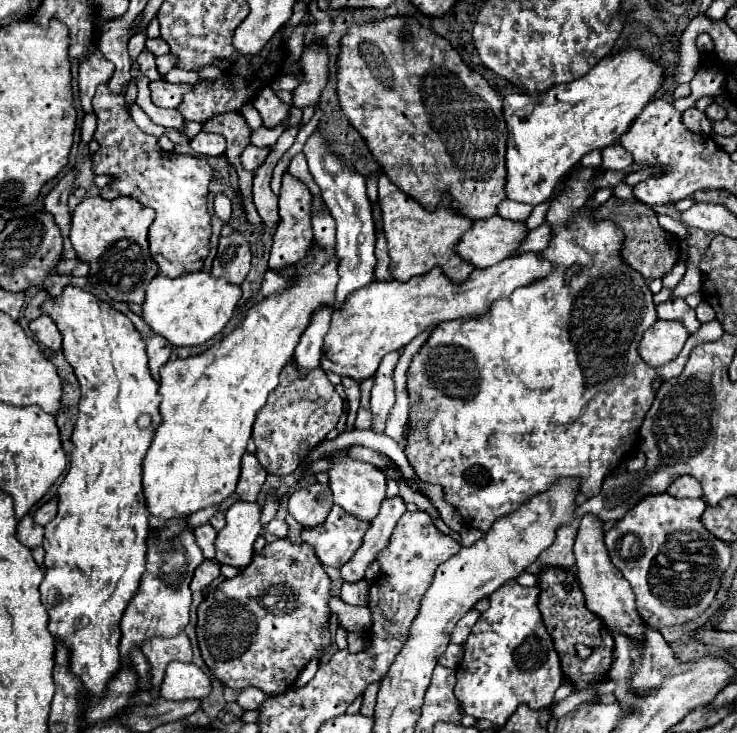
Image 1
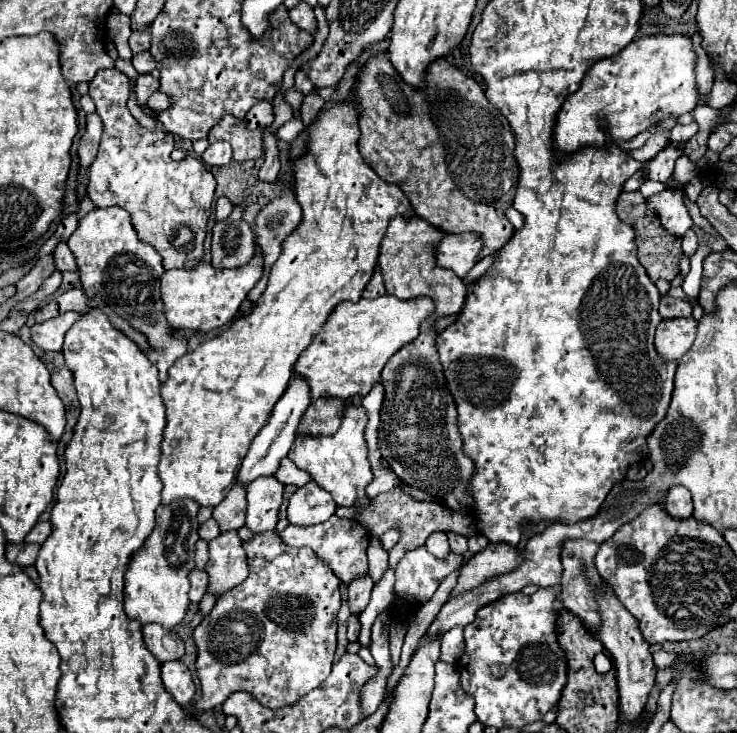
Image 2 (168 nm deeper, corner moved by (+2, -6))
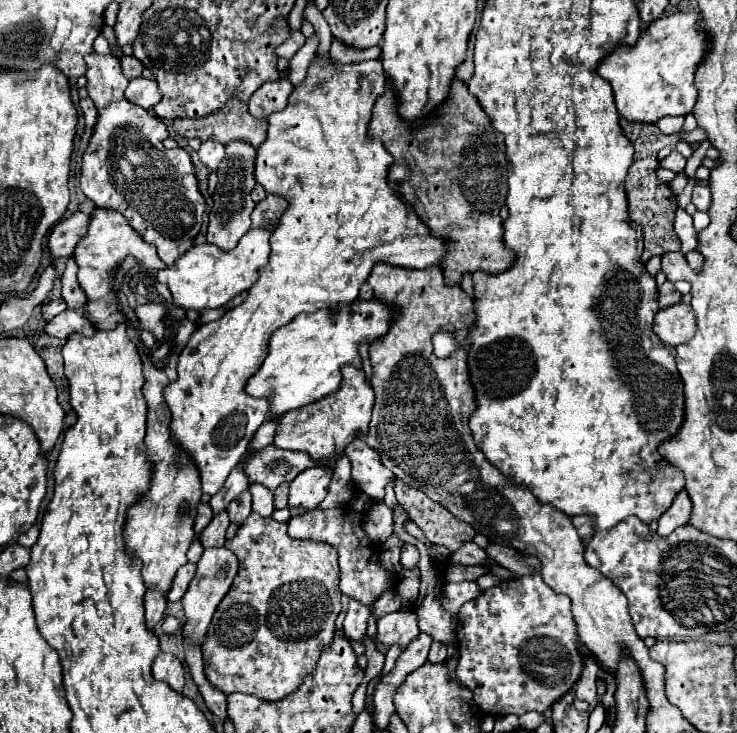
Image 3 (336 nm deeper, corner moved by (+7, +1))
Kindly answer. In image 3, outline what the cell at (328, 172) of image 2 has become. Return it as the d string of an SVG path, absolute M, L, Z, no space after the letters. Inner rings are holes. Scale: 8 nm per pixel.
M317 58L311 62L309 66L309 72L307 72L307 78L305 82L293 90L293 94L289 96L289 104L285 110L281 112L275 112L267 118L269 122L269 130L267 130L267 140L263 146L259 146L257 150L257 160L255 160L255 178L257 182L263 184L263 188L271 194L281 194L289 206L287 210L283 212L281 220L279 220L279 226L277 230L271 234L271 256L269 256L269 264L259 272L259 280L249 288L249 296L245 298L243 304L231 308L221 320L217 322L209 322L209 324L201 324L193 336L189 338L187 346L183 348L181 356L179 356L179 364L177 364L177 380L171 382L163 396L165 396L165 402L169 406L169 412L171 412L171 424L169 424L169 432L171 432L171 440L175 440L177 448L181 454L189 456L189 460L197 466L199 474L201 474L201 486L203 486L203 492L213 496L221 490L221 486L225 484L229 472L239 464L239 460L243 458L243 454L247 452L247 444L251 440L251 436L255 434L255 430L259 428L259 424L267 418L267 408L269 408L269 402L265 402L265 398L253 398L249 394L245 394L245 382L261 368L263 360L267 358L267 342L271 338L271 334L275 330L279 330L281 326L289 324L291 320L295 320L299 314L303 312L313 312L315 308L331 308L331 306L337 306L339 302L345 304L345 302L353 302L359 294L359 288L361 284L369 278L371 274L371 268L375 262L387 262L387 264L393 264L393 266L403 266L403 268L429 268L429 266L435 266L441 262L445 250L449 250L449 242L445 242L445 238L437 238L437 236L431 236L431 230L421 222L421 218L417 218L413 206L409 206L409 202L401 200L399 194L395 194L395 190L389 186L387 182L387 170L389 166L393 164L393 156L385 150L385 146L381 144L381 140L373 140L367 136L367 122L371 120L371 108L377 100L377 94L383 92L383 82L385 82L385 72L381 68L381 62L379 60L365 60L365 62L359 62L359 64L351 64L351 66L343 66L343 68L335 68L333 62L329 62L327 68L323 68L321 64L317 64Z

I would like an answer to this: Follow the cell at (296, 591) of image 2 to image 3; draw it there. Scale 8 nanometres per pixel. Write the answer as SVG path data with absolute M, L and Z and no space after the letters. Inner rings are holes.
M255 512L241 524L235 538L225 542L225 546L239 556L239 572L221 600L221 606L217 606L201 646L205 676L211 686L223 694L243 692L269 702L281 700L287 694L293 694L301 686L301 680L315 670L321 650L333 640L335 618L341 610L337 552L329 544L293 540L287 536L285 524Z

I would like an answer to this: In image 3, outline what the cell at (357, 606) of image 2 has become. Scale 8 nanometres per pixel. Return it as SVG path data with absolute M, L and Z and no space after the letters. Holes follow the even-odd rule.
M349 600L345 622L343 622L343 632L347 638L353 638L361 642L361 636L367 632L367 618L369 618L369 608L361 606L361 602Z

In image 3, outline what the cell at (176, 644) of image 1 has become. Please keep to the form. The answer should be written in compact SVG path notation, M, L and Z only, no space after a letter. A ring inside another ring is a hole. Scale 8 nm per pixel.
M157 590L145 592L145 622L147 622L149 630L153 630L153 626L163 620L165 604L167 604L167 600Z

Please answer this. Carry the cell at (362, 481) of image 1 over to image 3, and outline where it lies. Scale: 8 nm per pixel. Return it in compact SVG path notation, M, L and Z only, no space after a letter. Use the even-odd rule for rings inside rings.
M345 366L341 388L335 394L325 396L319 402L301 406L299 410L289 410L289 414L281 416L279 432L275 436L275 446L307 452L311 458L315 458L315 464L325 464L327 468L333 468L335 462L341 456L345 456L345 448L355 438L359 438L359 434L365 434L365 430L369 430L373 398L375 394L371 386L365 382L363 370Z

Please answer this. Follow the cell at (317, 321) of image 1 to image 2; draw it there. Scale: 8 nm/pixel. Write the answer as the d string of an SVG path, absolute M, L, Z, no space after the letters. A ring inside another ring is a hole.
M292 375L292 381L290 381L286 393L274 407L274 413L270 415L268 423L254 437L254 441L242 461L242 467L238 471L238 485L248 487L254 479L258 479L262 475L274 475L274 469L278 469L278 461L288 455L288 451L296 439L298 423L302 419L302 413L308 409L308 405L310 405L310 399L306 397L306 385L302 385L302 381L294 381L294 375Z

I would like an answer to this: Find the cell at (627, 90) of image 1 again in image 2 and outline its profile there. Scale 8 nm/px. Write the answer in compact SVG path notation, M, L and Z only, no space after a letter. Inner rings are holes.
M678 33L646 35L626 45L618 55L594 63L582 87L566 99L558 113L554 127L558 155L568 155L588 145L602 147L606 143L604 127L610 127L612 141L630 141L668 115L680 117L694 111L700 99L694 67L692 37Z

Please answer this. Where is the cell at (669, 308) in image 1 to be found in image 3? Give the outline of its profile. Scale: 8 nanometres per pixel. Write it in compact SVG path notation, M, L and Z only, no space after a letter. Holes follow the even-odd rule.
M667 280L663 286L659 286L657 302L659 302L659 308L667 308L667 306L673 306L673 304L679 304L681 302L681 292L677 292L675 284Z

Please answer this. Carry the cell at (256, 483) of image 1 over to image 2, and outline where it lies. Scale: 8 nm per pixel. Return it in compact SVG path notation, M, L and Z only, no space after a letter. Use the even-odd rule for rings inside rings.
M234 485L232 491L226 495L226 499L214 507L212 517L218 521L222 533L240 529L246 517L246 489L242 489L240 485Z

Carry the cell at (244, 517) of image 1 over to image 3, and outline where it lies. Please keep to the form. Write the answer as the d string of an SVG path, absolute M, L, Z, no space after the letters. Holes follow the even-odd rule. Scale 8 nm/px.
M221 546L221 548L205 548L201 560L197 562L197 574L191 580L187 594L183 596L183 608L185 608L185 614L187 614L183 634L187 638L195 640L197 644L203 642L205 630L207 630L207 626L211 622L211 616L213 616L215 608L219 606L219 602L223 600L223 596L227 594L227 590L231 588L237 570L239 570L237 556L229 548L225 548L225 546Z

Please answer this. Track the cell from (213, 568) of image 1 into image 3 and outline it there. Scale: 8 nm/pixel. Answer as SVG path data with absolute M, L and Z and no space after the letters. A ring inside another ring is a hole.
M185 564L185 566L181 566L181 570L177 570L177 574L175 574L175 578L173 578L171 592L169 592L167 600L173 600L173 602L175 602L175 600L181 600L183 594L185 594L185 590L189 588L189 582L191 582L193 574L195 574L195 564Z

